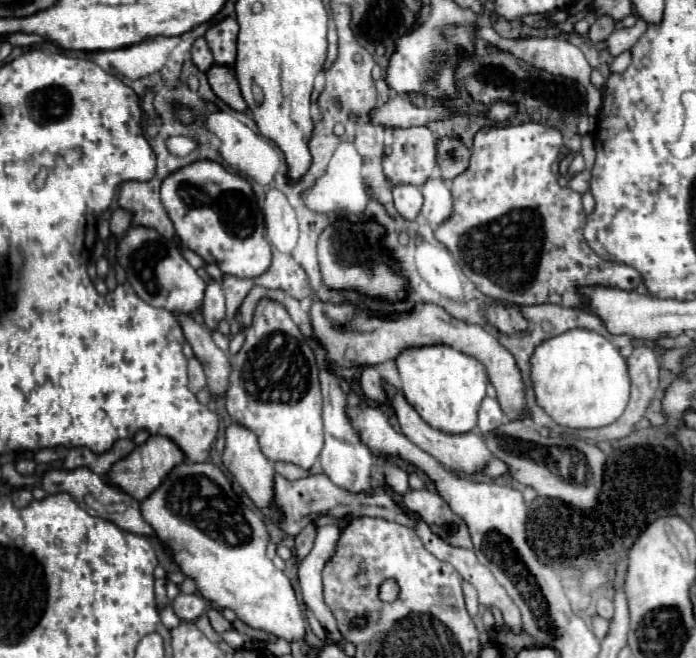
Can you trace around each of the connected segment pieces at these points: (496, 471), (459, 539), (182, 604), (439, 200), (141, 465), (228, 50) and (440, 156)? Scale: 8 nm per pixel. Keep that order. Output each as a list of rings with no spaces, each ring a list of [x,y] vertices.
[[[493,458],[493,460],[483,468],[483,472],[485,472],[487,476],[491,476],[491,478],[497,478],[497,476],[501,476],[501,474],[507,472],[507,466],[505,466],[505,462],[499,462],[497,458]]]
[[[409,490],[403,496],[403,506],[407,506],[413,514],[419,514],[419,518],[423,518],[445,542],[451,542],[451,546],[473,548],[467,524],[447,506],[447,502],[443,502],[437,492]]]
[[[179,592],[177,598],[171,602],[173,612],[181,618],[181,620],[197,620],[203,612],[205,612],[205,598],[201,594],[183,594]]]
[[[429,178],[421,186],[423,194],[423,206],[421,206],[421,216],[427,218],[431,226],[439,226],[439,222],[445,222],[451,216],[451,190],[443,180],[433,180]]]
[[[149,436],[145,444],[141,446],[135,446],[135,450],[125,456],[123,460],[115,462],[111,466],[111,470],[107,472],[107,482],[115,488],[119,488],[121,492],[129,494],[131,498],[135,500],[143,500],[147,498],[161,482],[163,478],[171,472],[173,466],[181,464],[183,462],[183,452],[169,440],[169,438],[163,438],[163,436]]]
[[[233,16],[223,18],[221,22],[213,24],[205,32],[205,40],[207,40],[207,44],[215,56],[215,64],[225,64],[225,66],[235,64],[237,32],[239,32],[239,26],[237,26]]]
[[[443,138],[437,144],[437,164],[441,166],[443,178],[451,180],[463,170],[467,170],[469,148],[459,138]]]

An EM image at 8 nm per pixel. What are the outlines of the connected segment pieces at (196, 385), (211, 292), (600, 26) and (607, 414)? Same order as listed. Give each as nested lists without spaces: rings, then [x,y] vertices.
[[[191,358],[189,360],[189,390],[191,392],[199,392],[207,386],[207,378],[203,374],[203,366],[199,366],[199,360],[197,358]]]
[[[211,280],[205,288],[205,298],[203,298],[203,318],[205,318],[205,326],[209,330],[215,330],[217,322],[221,318],[225,318],[225,296],[223,290],[219,286],[219,282]]]
[[[607,16],[597,18],[597,20],[593,22],[593,26],[589,28],[589,40],[591,40],[593,44],[603,42],[603,40],[609,38],[609,34],[611,34],[613,30],[615,30],[615,22],[613,22],[613,18],[607,18]]]
[[[575,328],[543,340],[533,350],[529,364],[537,404],[565,428],[607,426],[615,422],[627,406],[631,390],[627,364],[619,350],[597,332]]]

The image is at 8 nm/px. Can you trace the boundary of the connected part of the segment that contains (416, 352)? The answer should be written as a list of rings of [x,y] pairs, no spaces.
[[[447,344],[405,348],[395,358],[395,366],[403,384],[403,394],[417,414],[437,430],[447,434],[471,432],[477,426],[477,412],[489,384],[483,364]]]

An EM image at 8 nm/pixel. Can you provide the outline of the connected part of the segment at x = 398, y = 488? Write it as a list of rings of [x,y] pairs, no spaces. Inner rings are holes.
[[[387,462],[385,464],[385,482],[387,486],[391,486],[393,492],[397,494],[405,494],[409,490],[409,484],[407,484],[407,472],[397,466],[395,462]]]

